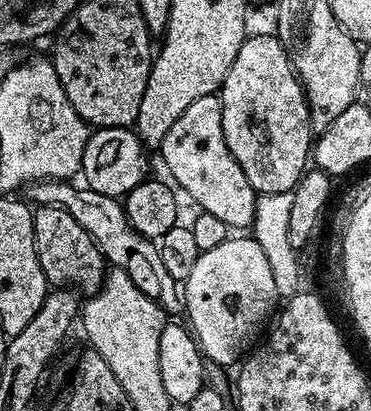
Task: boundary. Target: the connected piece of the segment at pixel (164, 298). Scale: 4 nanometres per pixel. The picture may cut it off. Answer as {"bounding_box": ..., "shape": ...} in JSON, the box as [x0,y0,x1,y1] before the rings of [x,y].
{"bounding_box":[52,183,184,314],"shape":[[[67,183],[58,192],[52,192],[53,205],[66,209],[88,232],[109,265],[126,270],[136,288],[157,303],[165,313],[180,314],[184,308],[182,294],[178,283],[169,275],[168,268],[160,257],[157,243],[135,231],[128,220],[125,205],[119,199],[104,196],[87,186],[80,188]]]}

